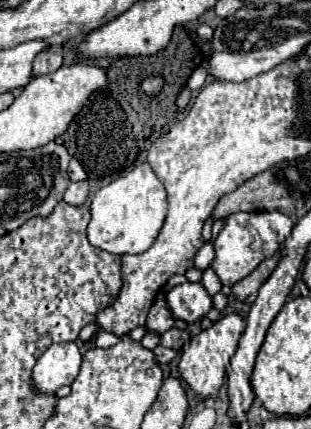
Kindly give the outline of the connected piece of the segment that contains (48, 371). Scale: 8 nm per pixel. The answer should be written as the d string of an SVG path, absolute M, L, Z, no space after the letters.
M56 343L36 361L32 379L42 393L56 393L58 387L70 385L80 371L82 355L76 343Z

